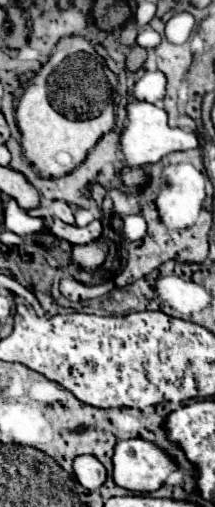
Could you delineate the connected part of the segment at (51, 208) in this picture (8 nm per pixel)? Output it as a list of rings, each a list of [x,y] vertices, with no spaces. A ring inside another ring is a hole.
[[[62,200],[44,202],[44,204],[40,204],[38,208],[28,210],[28,214],[30,214],[30,216],[40,216],[40,218],[44,218],[46,224],[52,224],[54,218],[60,218],[60,220],[64,220],[64,222],[68,222],[68,224],[74,224],[74,214],[72,214],[70,206],[68,206],[66,202],[62,202]]]

